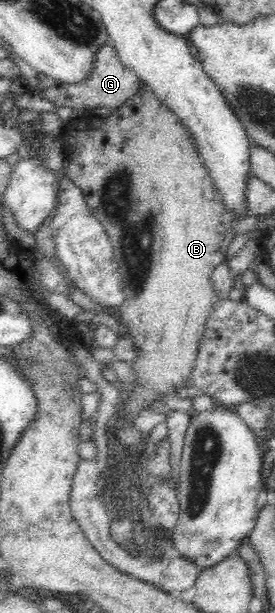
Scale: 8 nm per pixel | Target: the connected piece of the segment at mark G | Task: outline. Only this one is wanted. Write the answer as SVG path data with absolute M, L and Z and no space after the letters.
M105 44L99 47L97 53L95 53L94 65L90 75L80 83L63 82L59 84L59 81L39 73L37 73L36 78L35 94L49 100L55 106L55 109L65 107L79 112L97 107L111 109L120 107L131 98L131 95L138 91L141 84L135 71L132 71L129 67L124 67L118 59L113 44Z

